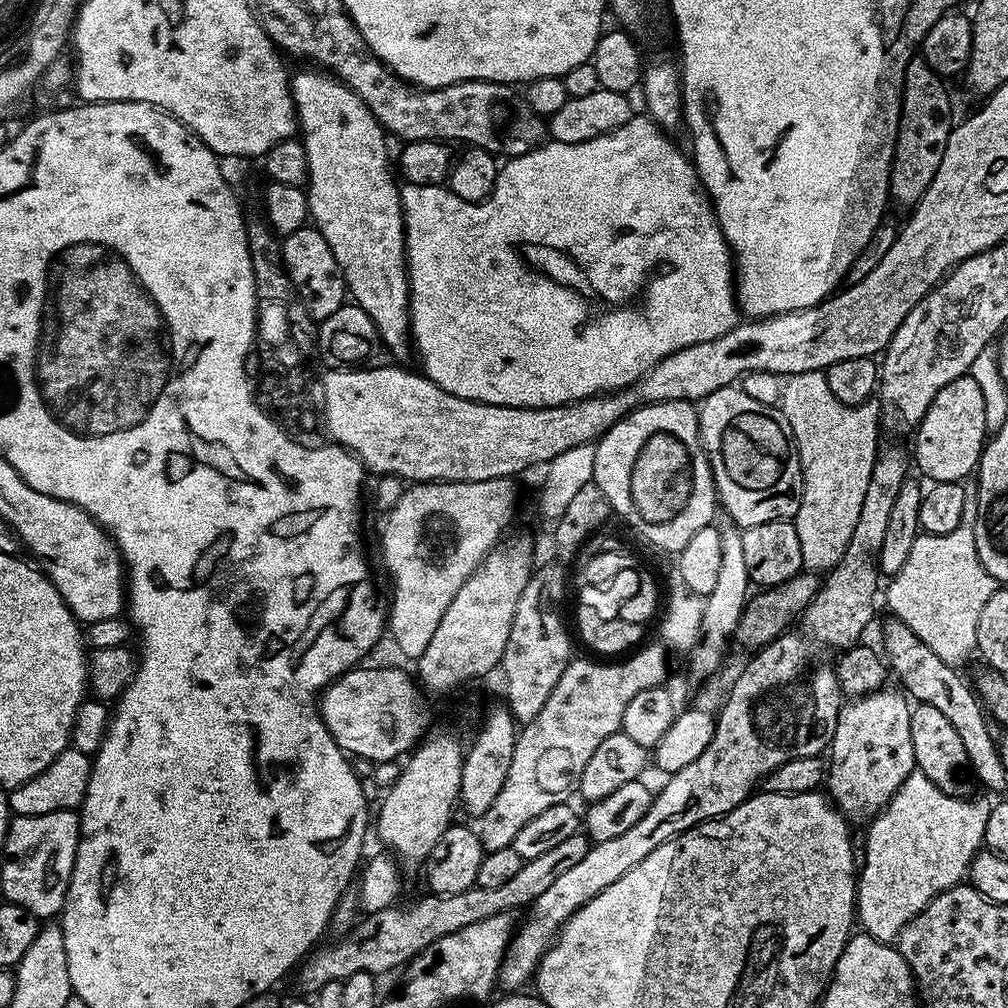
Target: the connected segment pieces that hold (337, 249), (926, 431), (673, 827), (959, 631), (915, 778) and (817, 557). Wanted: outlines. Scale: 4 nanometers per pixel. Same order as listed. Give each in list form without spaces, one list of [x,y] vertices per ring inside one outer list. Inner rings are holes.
[[[312,70],[316,72],[300,72],[291,77],[290,83],[292,85],[292,100],[296,104],[296,115],[298,117],[298,128],[299,131],[302,133],[302,139],[304,141],[304,149],[306,150],[306,158],[308,159],[308,183],[306,185],[306,195],[308,198],[308,210],[310,213],[310,220],[311,223],[316,227],[317,230],[319,230],[322,235],[326,238],[326,242],[330,242],[330,250],[334,250],[334,258],[336,261],[340,264],[340,268],[344,272],[344,282],[347,288],[347,291],[350,293],[351,299],[355,301],[355,303],[360,305],[361,310],[368,315],[368,317],[373,320],[373,322],[376,324],[376,331],[378,333],[379,339],[382,341],[383,347],[384,344],[386,347],[389,348],[390,351],[393,352],[396,356],[404,356],[407,354],[407,352],[410,352],[410,293],[408,290],[408,269],[406,267],[406,237],[404,234],[404,205],[400,202],[400,188],[398,187],[398,184],[395,184],[394,181],[392,181],[392,172],[390,169],[388,169],[388,144],[386,141],[384,141],[384,136],[386,137],[386,130],[382,125],[380,125],[379,122],[376,120],[375,114],[372,113],[371,110],[364,105],[356,97],[355,94],[353,94],[350,89],[345,85],[340,83],[339,80],[333,78],[331,75],[325,74],[323,71],[320,70]]]
[[[969,374],[966,376],[959,376],[957,380],[954,382],[950,382],[950,386],[946,386],[939,394],[934,398],[934,402],[930,406],[930,410],[927,415],[924,416],[924,421],[918,426],[918,429],[915,431],[916,435],[916,460],[914,456],[914,464],[921,468],[922,471],[925,472],[926,475],[929,476],[929,481],[935,482],[937,484],[954,484],[960,481],[963,481],[965,478],[963,476],[968,476],[977,471],[979,462],[980,462],[980,454],[984,451],[986,447],[986,435],[984,436],[984,432],[987,433],[989,431],[988,419],[986,418],[986,406],[984,405],[984,399],[982,398],[982,390],[978,386],[978,382],[976,381],[976,376]]]
[[[781,635],[770,644],[765,644],[759,649],[760,652],[744,668],[744,673],[732,684],[732,693],[728,696],[728,701],[724,704],[720,716],[716,720],[716,733],[706,746],[706,750],[695,762],[690,762],[682,770],[671,773],[668,778],[668,785],[652,797],[650,810],[642,814],[641,820],[630,826],[626,834],[618,838],[610,838],[610,842],[601,844],[593,843],[589,847],[586,858],[582,862],[577,862],[571,870],[566,870],[566,874],[561,874],[554,881],[554,886],[546,890],[527,909],[524,921],[519,921],[515,929],[512,941],[508,943],[508,951],[504,954],[504,962],[500,965],[500,975],[498,977],[501,985],[505,984],[508,990],[520,990],[524,983],[531,981],[535,977],[537,968],[540,967],[540,957],[552,947],[560,929],[575,912],[586,902],[598,895],[606,886],[618,882],[622,874],[634,870],[658,846],[662,846],[675,836],[680,836],[684,832],[689,832],[698,824],[703,824],[706,820],[714,820],[717,816],[725,816],[730,810],[737,808],[743,800],[747,800],[753,795],[758,782],[763,781],[765,776],[769,776],[778,766],[790,762],[794,758],[806,758],[807,756],[820,756],[821,753],[831,745],[832,735],[836,729],[836,719],[840,716],[842,707],[842,693],[840,682],[837,680],[837,673],[830,667],[816,668],[812,672],[812,684],[804,684],[799,688],[792,684],[792,660],[800,656],[800,640],[796,636]]]
[[[961,526],[954,529],[950,534],[938,534],[929,536],[921,534],[917,536],[914,546],[910,546],[910,558],[906,558],[906,566],[898,570],[896,576],[891,577],[888,583],[888,608],[891,615],[900,620],[942,662],[946,662],[951,668],[959,669],[971,658],[972,652],[977,651],[976,635],[978,634],[978,618],[982,614],[982,606],[990,602],[990,594],[994,594],[998,587],[997,580],[991,576],[982,566],[976,549],[976,533],[971,527]]]
[[[912,772],[902,782],[884,811],[871,821],[868,828],[868,845],[862,852],[862,867],[858,872],[856,906],[858,924],[867,935],[875,940],[892,942],[910,921],[919,916],[923,908],[938,894],[957,887],[960,880],[969,875],[972,857],[984,844],[984,831],[988,826],[989,805],[980,800],[968,800],[959,796],[947,796],[926,774]]]
[[[818,371],[787,377],[782,388],[782,410],[792,427],[796,448],[800,452],[800,469],[804,475],[802,502],[798,506],[798,514],[794,517],[798,542],[802,542],[804,568],[816,574],[824,574],[835,568],[846,554],[850,538],[858,526],[858,518],[862,514],[862,500],[866,498],[870,476],[878,459],[876,415],[881,415],[882,408],[876,402],[862,404],[858,408],[838,402],[838,398],[830,394],[827,375]]]

